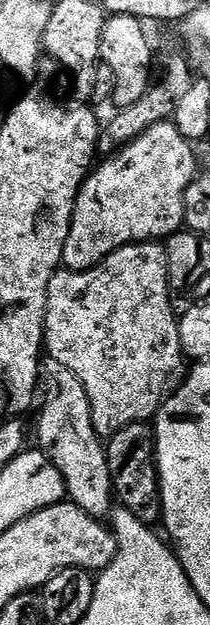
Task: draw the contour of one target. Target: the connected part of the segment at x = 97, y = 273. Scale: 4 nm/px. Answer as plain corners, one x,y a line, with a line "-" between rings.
156,241
123,247
107,255
100,265
83,271
62,267
51,279
51,287
47,287
44,348
48,356
63,363
83,383
91,403
93,426
102,439
112,437
131,423
152,422
173,392
183,362
179,317
173,309
165,246

